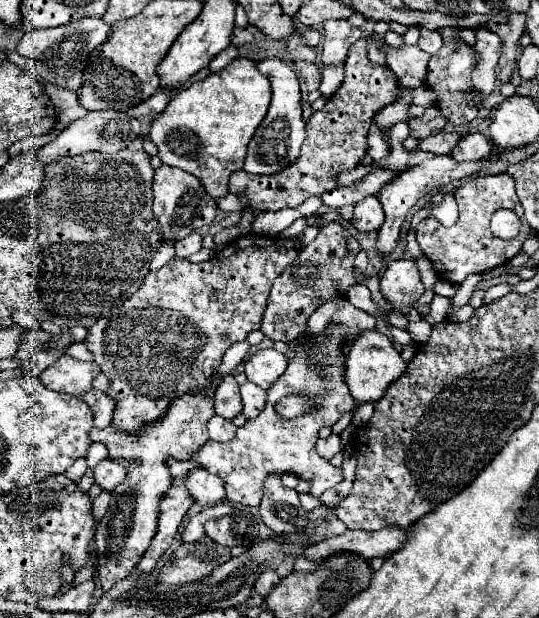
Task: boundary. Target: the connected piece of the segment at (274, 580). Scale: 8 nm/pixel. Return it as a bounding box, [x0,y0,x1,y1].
[254,571,278,597]

